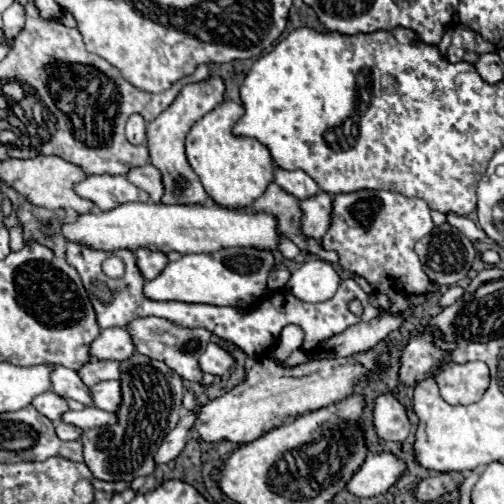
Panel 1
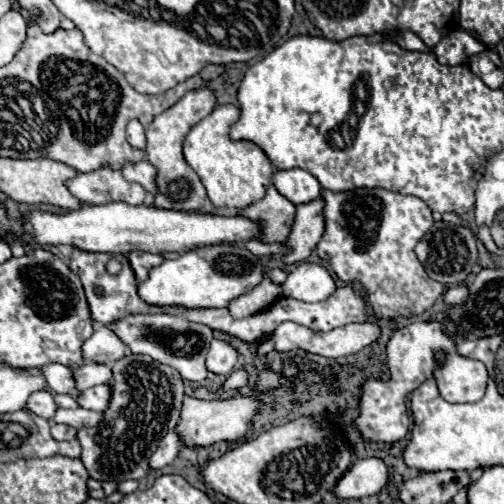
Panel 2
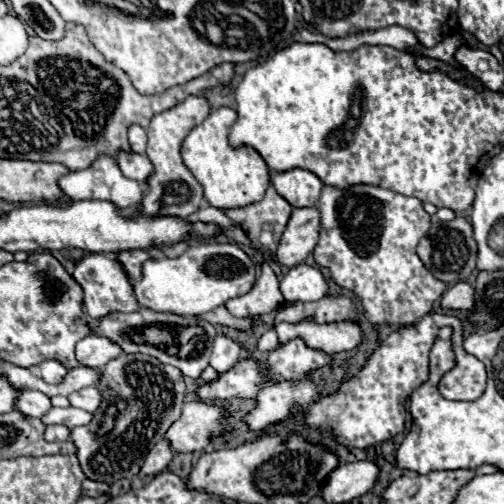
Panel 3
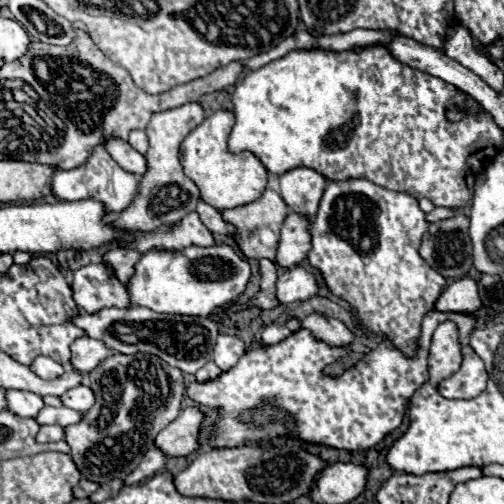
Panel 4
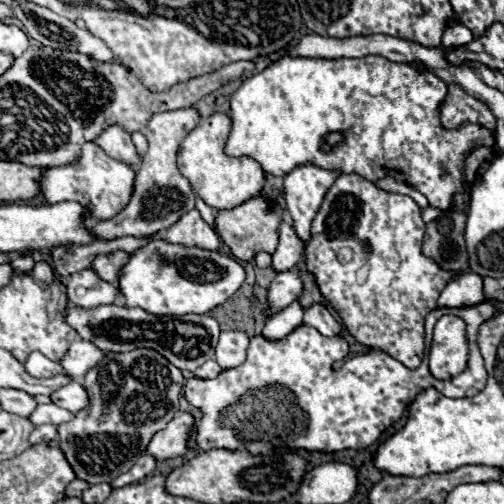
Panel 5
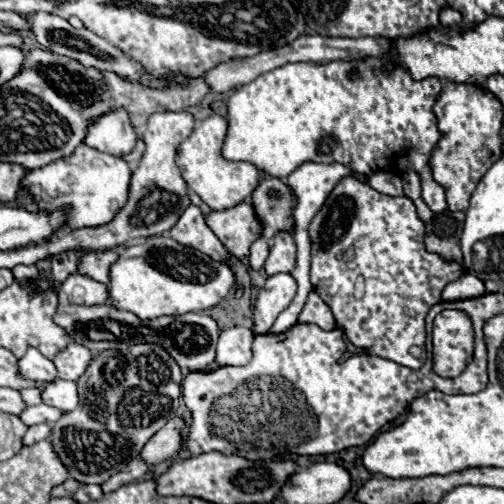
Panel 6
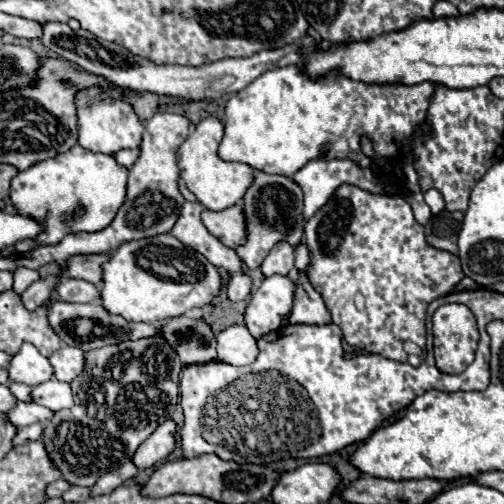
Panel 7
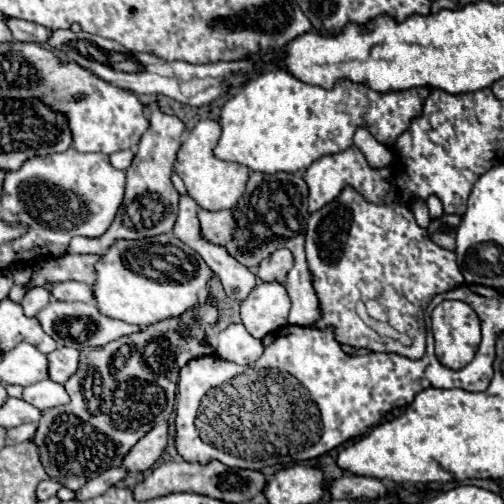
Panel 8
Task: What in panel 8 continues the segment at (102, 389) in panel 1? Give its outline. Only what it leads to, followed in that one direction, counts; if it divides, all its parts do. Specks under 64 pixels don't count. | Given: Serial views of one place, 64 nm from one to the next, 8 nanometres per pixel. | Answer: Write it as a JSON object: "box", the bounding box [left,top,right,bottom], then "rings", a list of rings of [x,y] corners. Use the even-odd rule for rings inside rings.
{"box":[22,380,68,410],"rings":[[[42,380],[42,382],[36,382],[36,384],[30,384],[22,390],[22,398],[44,410],[44,408],[54,408],[54,406],[60,406],[60,404],[66,404],[68,402],[68,394],[64,390],[62,384],[56,384],[52,380]]]}

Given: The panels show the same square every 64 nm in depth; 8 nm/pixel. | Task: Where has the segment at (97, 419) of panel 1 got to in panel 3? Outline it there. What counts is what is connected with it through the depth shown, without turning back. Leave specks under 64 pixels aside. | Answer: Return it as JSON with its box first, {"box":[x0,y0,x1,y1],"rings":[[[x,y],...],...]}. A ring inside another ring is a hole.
{"box":[42,408,92,428],"rings":[[[50,408],[44,416],[42,422],[44,424],[62,424],[68,428],[76,428],[80,424],[88,424],[88,420],[92,420],[90,412],[84,412],[80,408]]]}

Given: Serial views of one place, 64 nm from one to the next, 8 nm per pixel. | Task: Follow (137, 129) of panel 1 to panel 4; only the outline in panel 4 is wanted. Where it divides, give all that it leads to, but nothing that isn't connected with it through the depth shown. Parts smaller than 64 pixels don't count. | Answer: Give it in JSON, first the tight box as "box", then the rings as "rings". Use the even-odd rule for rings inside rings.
{"box":[130,130,148,154],"rings":[[[132,130],[130,132],[130,144],[140,152],[140,154],[146,154],[148,150],[148,136],[144,130]]]}

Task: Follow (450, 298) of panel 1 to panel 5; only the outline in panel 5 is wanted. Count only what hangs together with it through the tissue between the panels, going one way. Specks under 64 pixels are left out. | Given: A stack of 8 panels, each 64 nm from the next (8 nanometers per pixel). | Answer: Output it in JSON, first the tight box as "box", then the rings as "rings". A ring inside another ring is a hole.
{"box":[438,274,484,308],"rings":[[[460,274],[458,278],[450,280],[448,286],[442,290],[438,298],[438,306],[460,308],[468,304],[478,304],[484,300],[484,286],[478,274]]]}

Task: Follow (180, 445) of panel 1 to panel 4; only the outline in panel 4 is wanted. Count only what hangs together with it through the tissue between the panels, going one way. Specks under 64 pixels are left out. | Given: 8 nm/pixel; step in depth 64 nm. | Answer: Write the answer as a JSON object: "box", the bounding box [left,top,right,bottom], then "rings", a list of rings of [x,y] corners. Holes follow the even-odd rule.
{"box":[122,448,166,484],"rings":[[[150,448],[150,450],[144,454],[142,462],[138,464],[138,468],[136,468],[134,472],[130,472],[122,482],[124,482],[124,484],[138,484],[138,482],[154,476],[154,474],[164,466],[164,462],[166,462],[166,456],[164,456],[160,450]]]}

